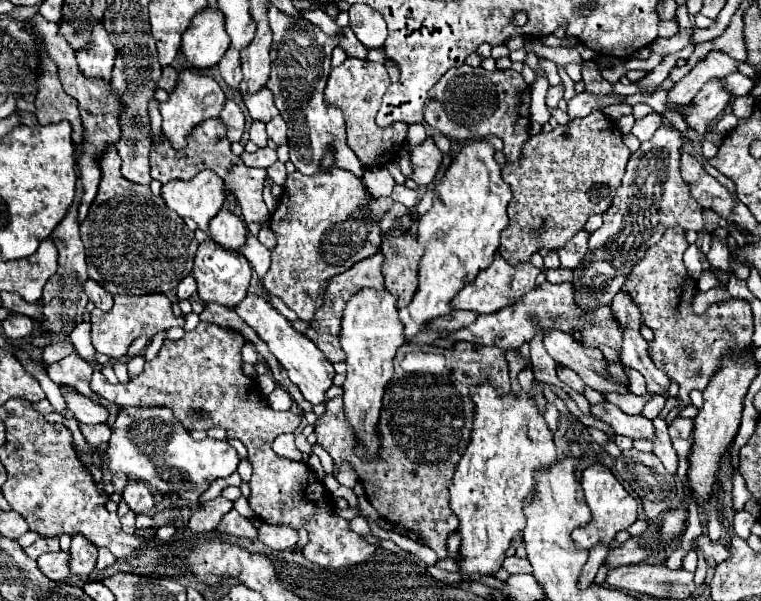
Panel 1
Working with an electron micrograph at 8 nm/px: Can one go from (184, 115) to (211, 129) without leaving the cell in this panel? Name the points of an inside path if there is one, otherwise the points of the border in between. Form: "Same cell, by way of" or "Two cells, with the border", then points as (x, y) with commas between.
Two cells, with the border (162, 134), (169, 138), (171, 145), (174, 145), (175, 149), (182, 149), (186, 145), (187, 135), (199, 123), (207, 119), (220, 117)

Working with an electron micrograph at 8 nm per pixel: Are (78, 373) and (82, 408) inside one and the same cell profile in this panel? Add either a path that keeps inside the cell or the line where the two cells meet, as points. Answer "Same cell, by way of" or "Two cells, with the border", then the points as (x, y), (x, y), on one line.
Two cells, with the border (65, 388), (77, 390), (79, 393), (82, 393), (83, 395), (86, 395), (88, 398), (94, 400), (96, 404), (100, 404), (102, 402)

